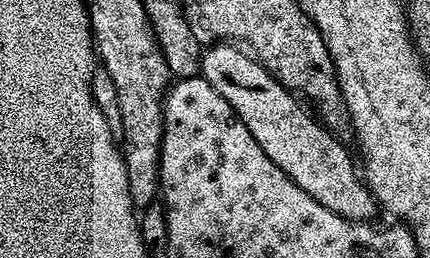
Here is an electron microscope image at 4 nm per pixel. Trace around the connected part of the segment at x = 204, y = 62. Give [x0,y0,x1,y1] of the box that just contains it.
[199,43,378,223]

